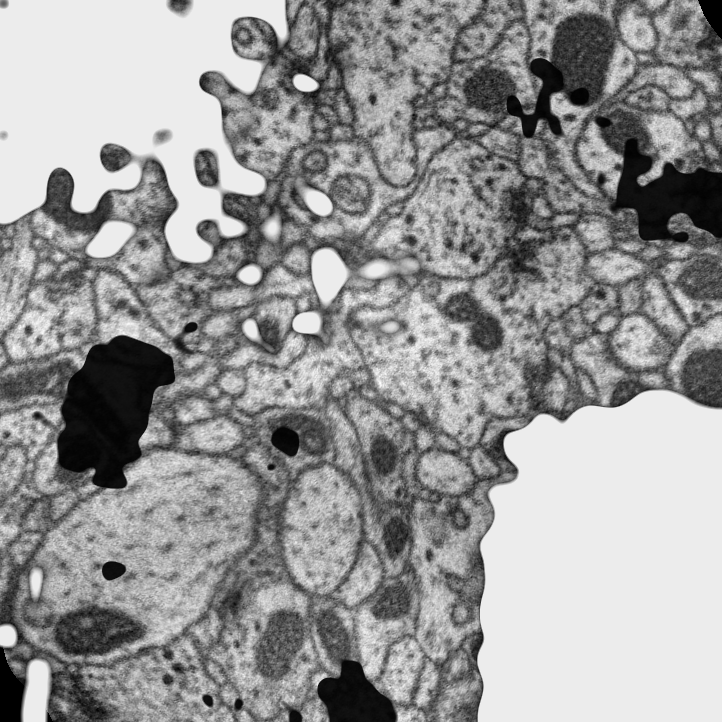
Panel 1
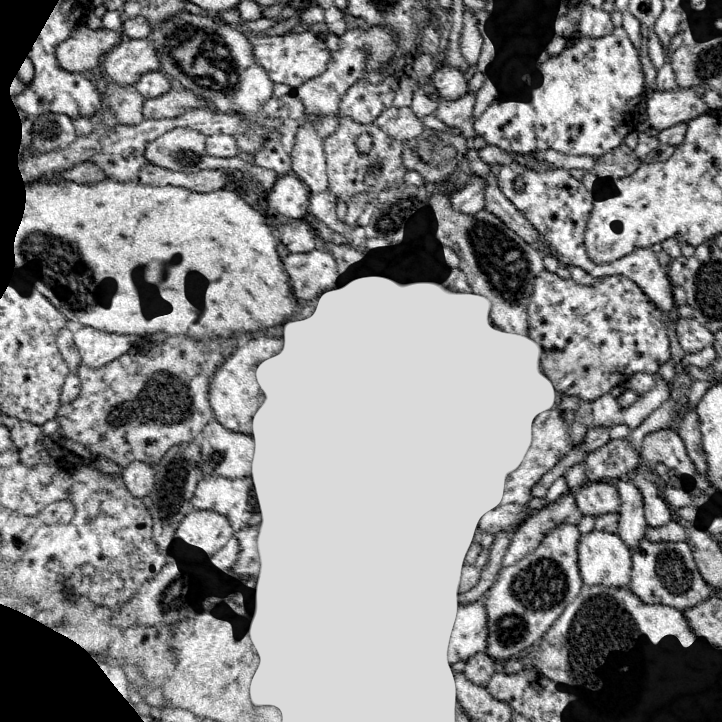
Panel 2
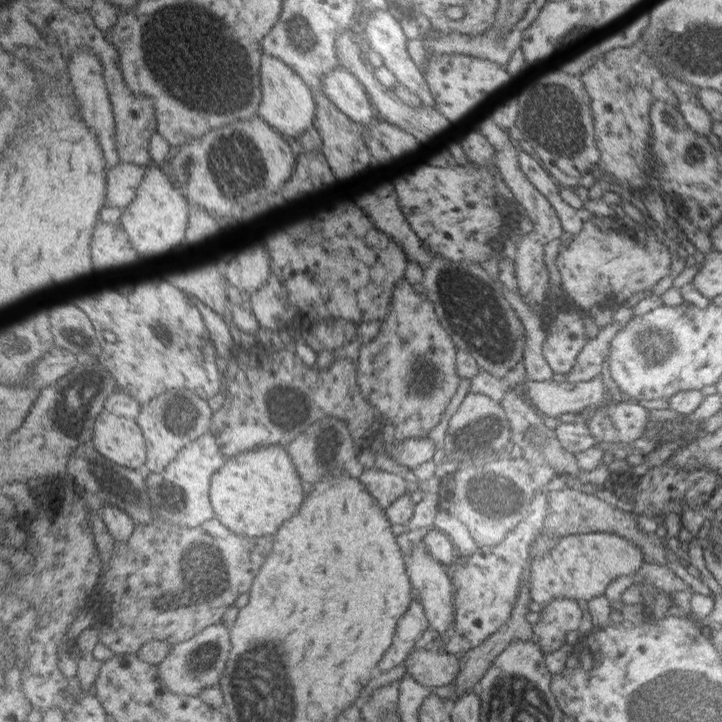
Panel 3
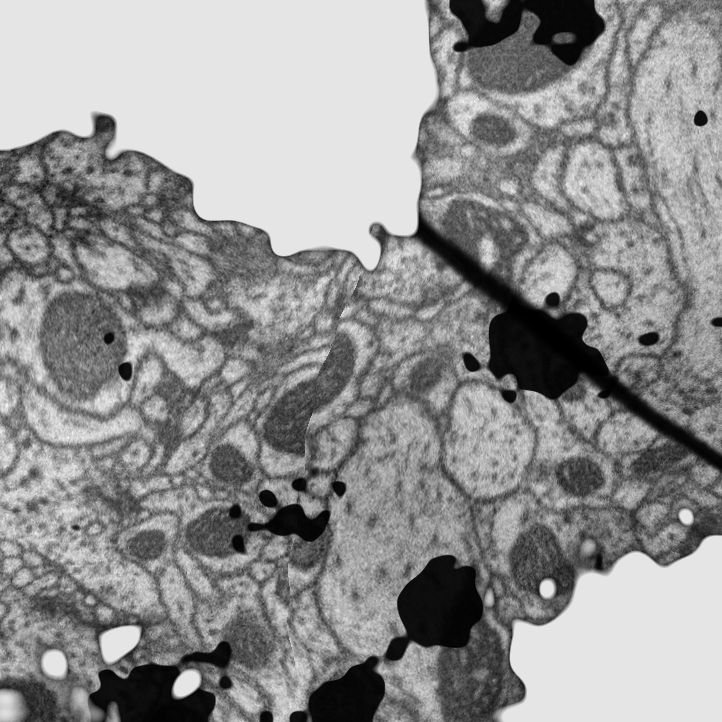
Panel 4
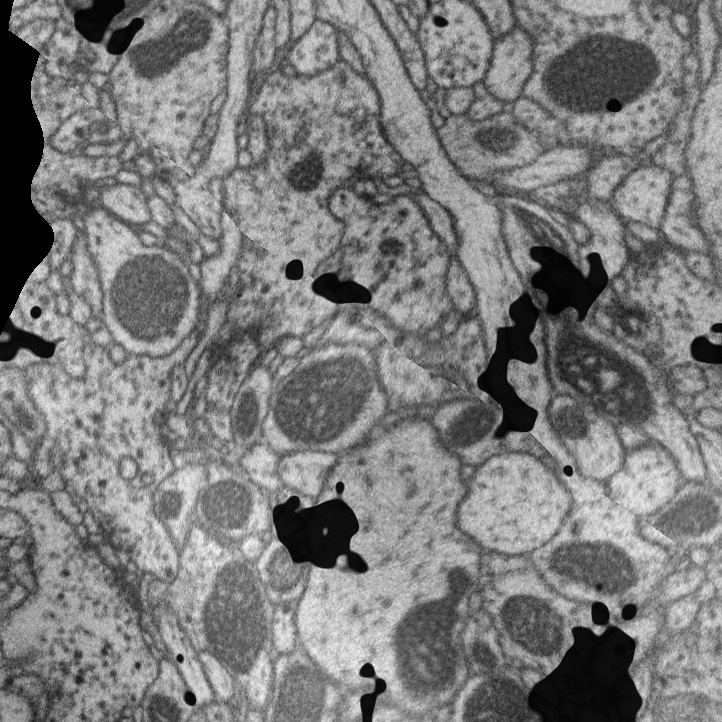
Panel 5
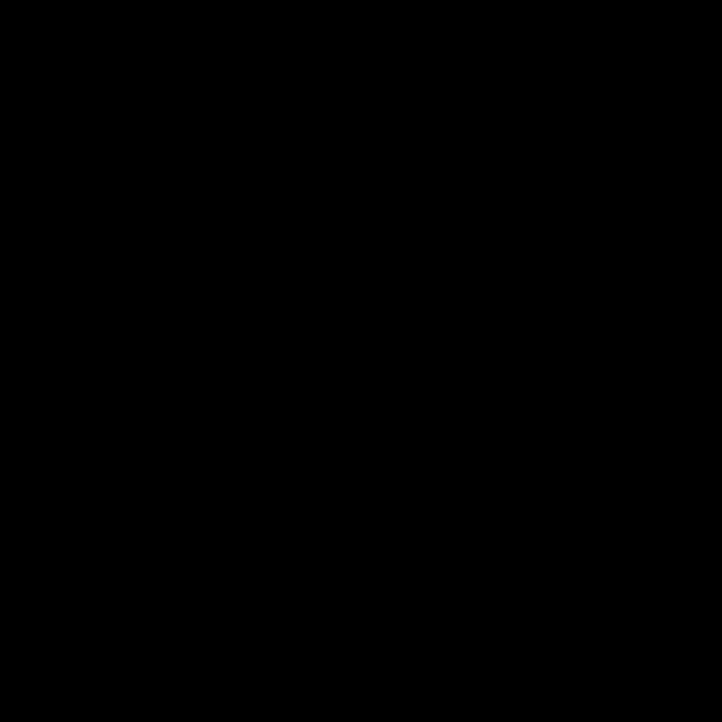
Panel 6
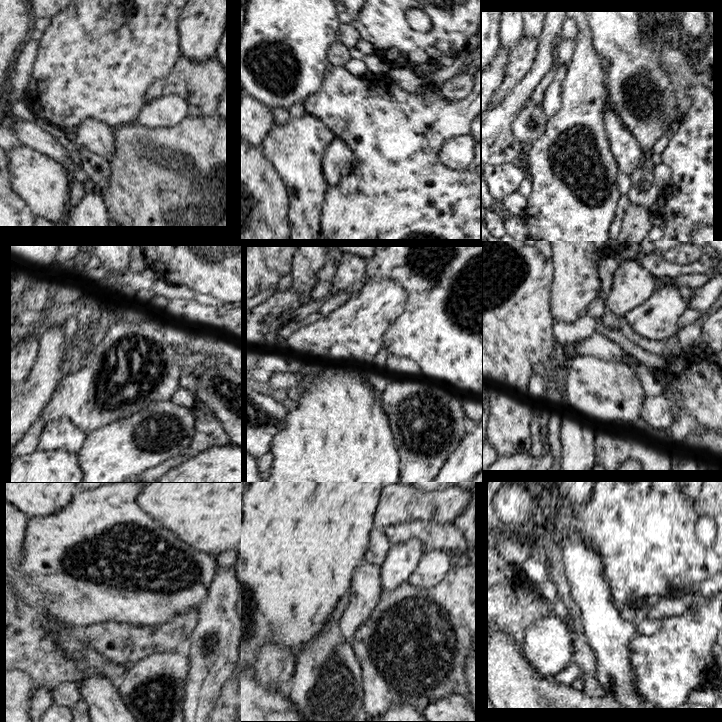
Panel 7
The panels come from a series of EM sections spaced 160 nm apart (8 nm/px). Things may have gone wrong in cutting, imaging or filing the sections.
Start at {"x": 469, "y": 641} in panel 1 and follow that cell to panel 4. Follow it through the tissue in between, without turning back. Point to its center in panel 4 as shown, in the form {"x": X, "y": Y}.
{"x": 635, "y": 371}

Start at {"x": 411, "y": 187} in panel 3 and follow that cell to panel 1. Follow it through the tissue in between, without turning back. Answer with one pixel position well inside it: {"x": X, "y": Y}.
{"x": 454, "y": 225}

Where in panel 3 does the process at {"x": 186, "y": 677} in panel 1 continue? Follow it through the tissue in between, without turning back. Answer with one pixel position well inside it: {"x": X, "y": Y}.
{"x": 141, "y": 712}

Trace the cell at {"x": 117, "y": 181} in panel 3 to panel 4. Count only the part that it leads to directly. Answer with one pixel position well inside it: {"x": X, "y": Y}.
{"x": 631, "y": 170}

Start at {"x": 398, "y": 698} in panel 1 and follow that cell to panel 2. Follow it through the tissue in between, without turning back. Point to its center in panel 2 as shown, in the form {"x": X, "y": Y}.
{"x": 198, "y": 535}

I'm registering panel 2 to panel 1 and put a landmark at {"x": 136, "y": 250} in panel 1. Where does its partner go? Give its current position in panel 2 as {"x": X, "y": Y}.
{"x": 377, "y": 75}

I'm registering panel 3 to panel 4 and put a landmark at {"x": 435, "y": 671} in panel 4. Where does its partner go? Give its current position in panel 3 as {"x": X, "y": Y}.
{"x": 301, "y": 656}

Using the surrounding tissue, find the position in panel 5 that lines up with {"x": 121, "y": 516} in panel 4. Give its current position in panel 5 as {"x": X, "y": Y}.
{"x": 149, "y": 465}

